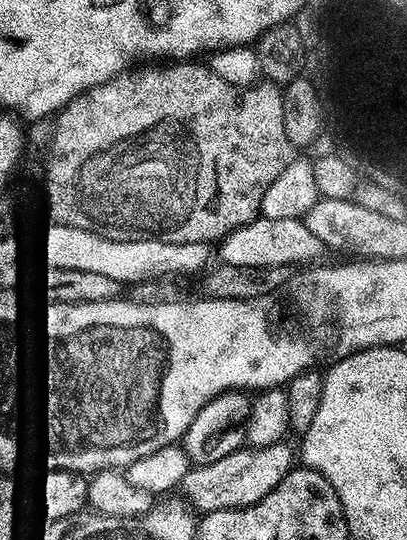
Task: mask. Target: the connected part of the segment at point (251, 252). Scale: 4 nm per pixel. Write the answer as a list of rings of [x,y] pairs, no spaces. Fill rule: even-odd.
[[[263,215],[255,221],[239,225],[233,233],[228,233],[218,245],[219,260],[225,265],[233,265],[239,269],[257,271],[256,269],[268,269],[274,271],[280,265],[295,267],[303,261],[316,263],[320,256],[326,253],[326,247],[304,225],[298,217],[286,219],[270,219]],[[220,248],[220,249],[219,249]]]

